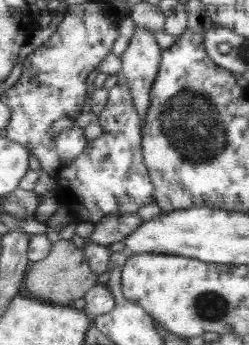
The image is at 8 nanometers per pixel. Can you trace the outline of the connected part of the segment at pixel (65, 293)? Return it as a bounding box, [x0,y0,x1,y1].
[26,240,99,306]

